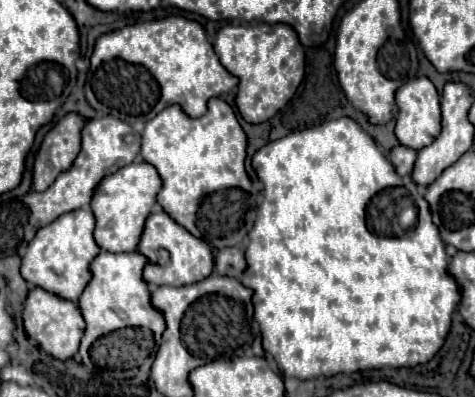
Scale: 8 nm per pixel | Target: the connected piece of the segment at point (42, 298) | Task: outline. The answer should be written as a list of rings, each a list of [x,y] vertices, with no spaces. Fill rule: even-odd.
[[[42,287],[30,289],[30,295],[26,299],[26,309],[24,309],[24,329],[30,339],[38,341],[42,351],[46,351],[48,355],[62,359],[62,361],[74,357],[74,353],[80,347],[84,327],[86,327],[86,323],[82,319],[82,313],[78,311],[76,301],[62,299]]]

